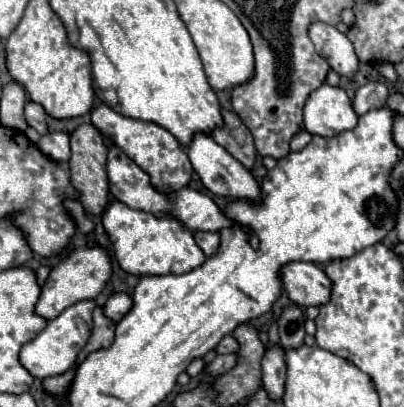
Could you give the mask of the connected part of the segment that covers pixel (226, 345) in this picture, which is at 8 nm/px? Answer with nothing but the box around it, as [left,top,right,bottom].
[215,336,239,354]

